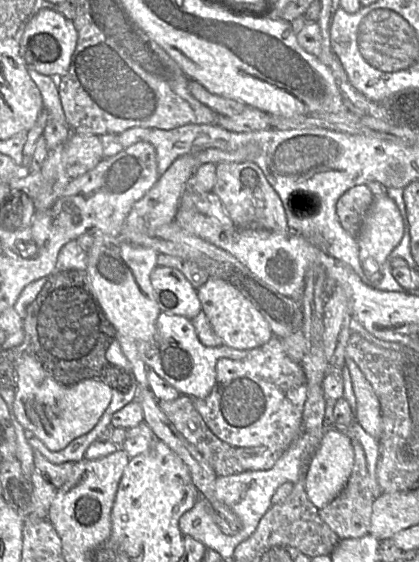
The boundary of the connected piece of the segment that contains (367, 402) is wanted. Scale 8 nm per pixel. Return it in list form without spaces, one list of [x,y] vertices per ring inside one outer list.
[[[345,356],[345,367],[349,369],[356,397],[356,421],[377,441],[382,434],[380,402],[368,380],[358,366]]]

